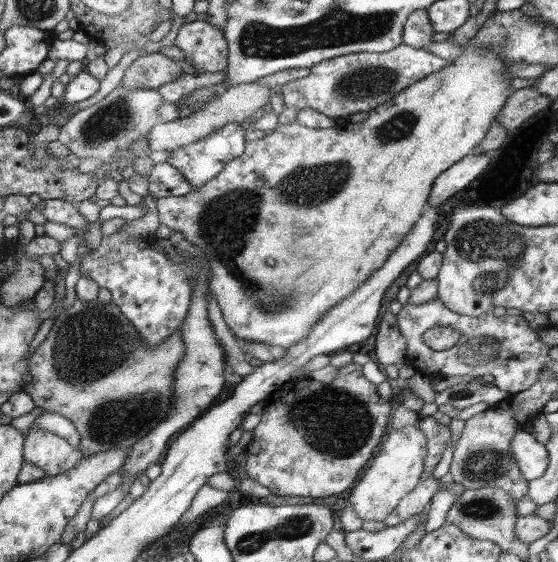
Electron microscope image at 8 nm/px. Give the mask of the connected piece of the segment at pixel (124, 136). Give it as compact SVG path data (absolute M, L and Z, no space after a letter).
M120 84L98 103L71 116L59 129L57 140L80 160L98 158L106 164L118 149L125 149L133 145L136 140L144 139L156 124L163 121L158 112L163 101L158 88L132 89Z

